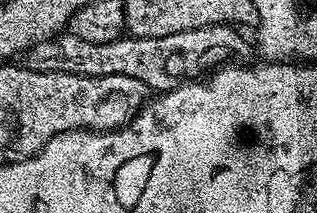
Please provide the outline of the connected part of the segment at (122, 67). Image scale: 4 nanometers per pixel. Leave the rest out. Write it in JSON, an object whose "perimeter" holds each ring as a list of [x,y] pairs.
{"perimeter":[[[217,25],[158,38],[120,36],[109,44],[89,44],[89,40],[80,40],[67,32],[31,47],[25,55],[25,66],[28,70],[60,70],[77,76],[133,76],[133,80],[141,80],[152,92],[166,92],[188,80],[210,75],[220,66],[246,59],[243,57],[252,52],[253,46],[238,33],[242,34],[234,25]]]}

